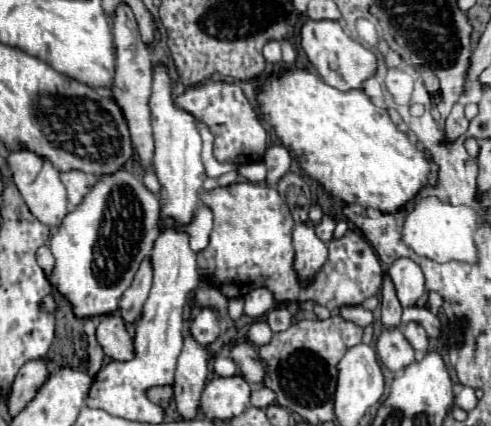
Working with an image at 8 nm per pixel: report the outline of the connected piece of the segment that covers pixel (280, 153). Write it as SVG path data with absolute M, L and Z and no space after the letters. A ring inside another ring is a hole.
M273 145L273 147L269 147L265 151L263 163L267 167L267 179L265 179L265 183L271 185L271 187L275 187L277 181L289 171L291 155L289 155L289 151L283 145Z

